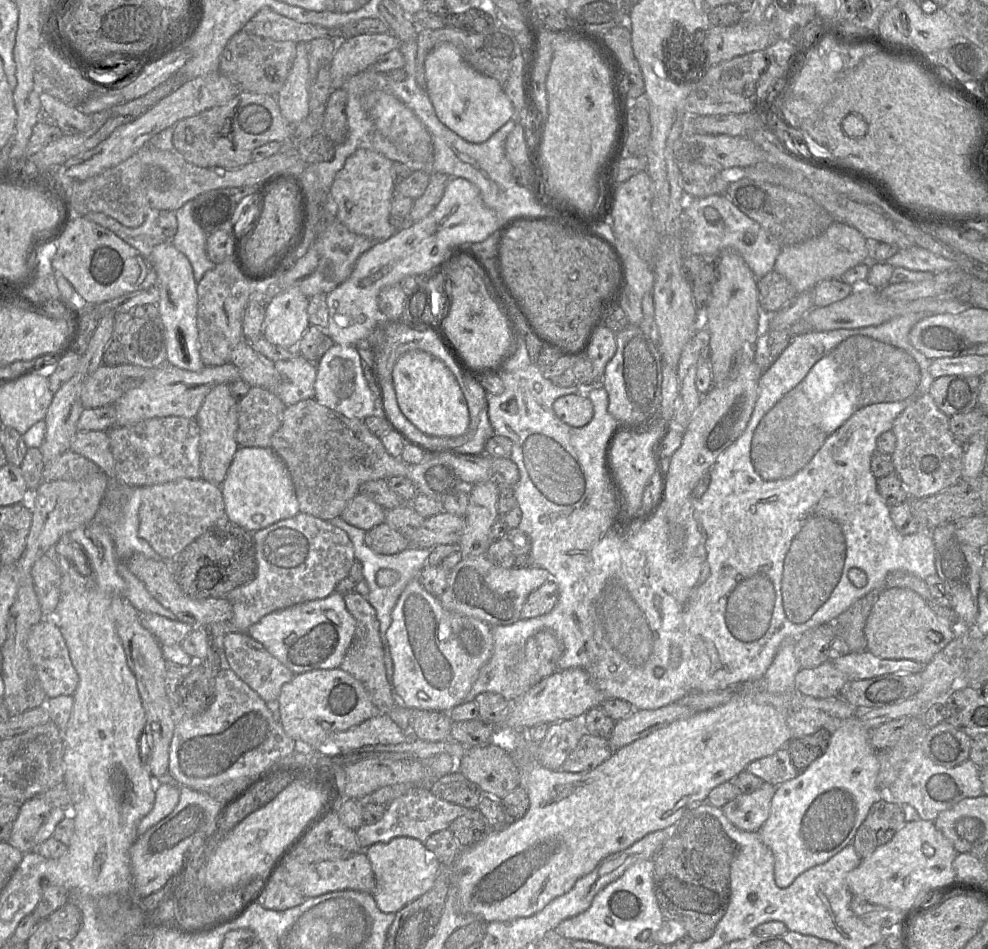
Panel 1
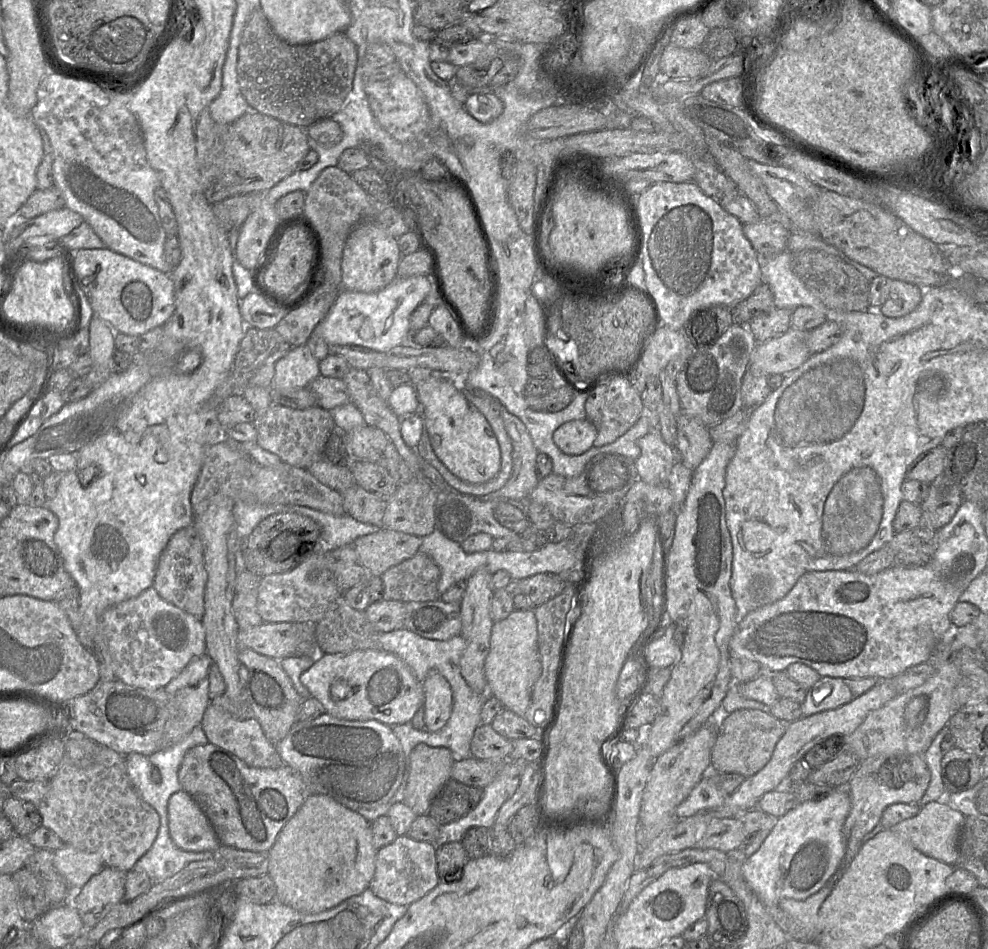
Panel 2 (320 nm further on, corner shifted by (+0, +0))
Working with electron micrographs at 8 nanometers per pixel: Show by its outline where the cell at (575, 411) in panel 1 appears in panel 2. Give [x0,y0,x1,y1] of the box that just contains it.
[553,420,597,455]

